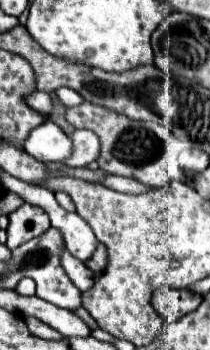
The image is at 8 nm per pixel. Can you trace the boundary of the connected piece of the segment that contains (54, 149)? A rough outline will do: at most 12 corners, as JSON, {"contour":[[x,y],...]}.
{"contour":[[54,122],[28,134],[24,148],[44,164],[64,162],[72,138]]}

